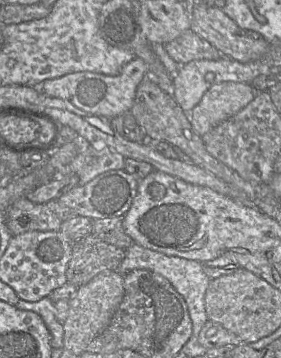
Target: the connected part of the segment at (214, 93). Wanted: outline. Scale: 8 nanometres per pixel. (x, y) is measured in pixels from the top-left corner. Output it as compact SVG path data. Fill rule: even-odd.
M226 81L209 88L189 113L193 129L203 136L246 107L256 95L248 83Z

